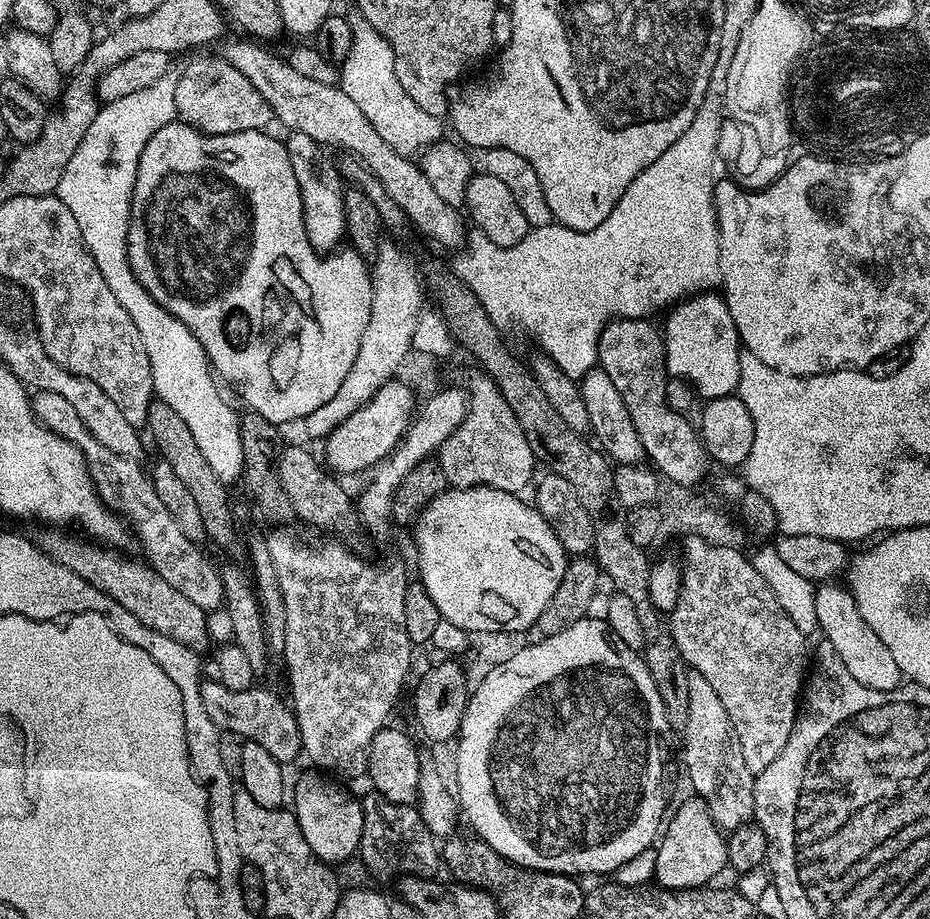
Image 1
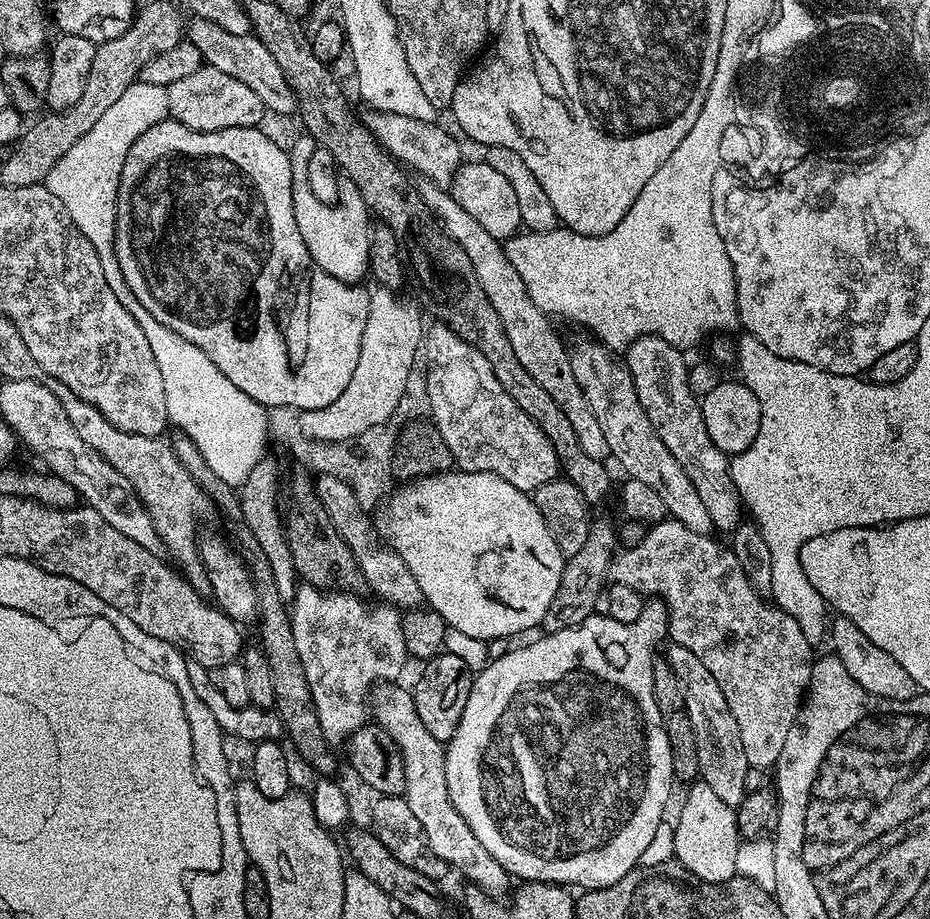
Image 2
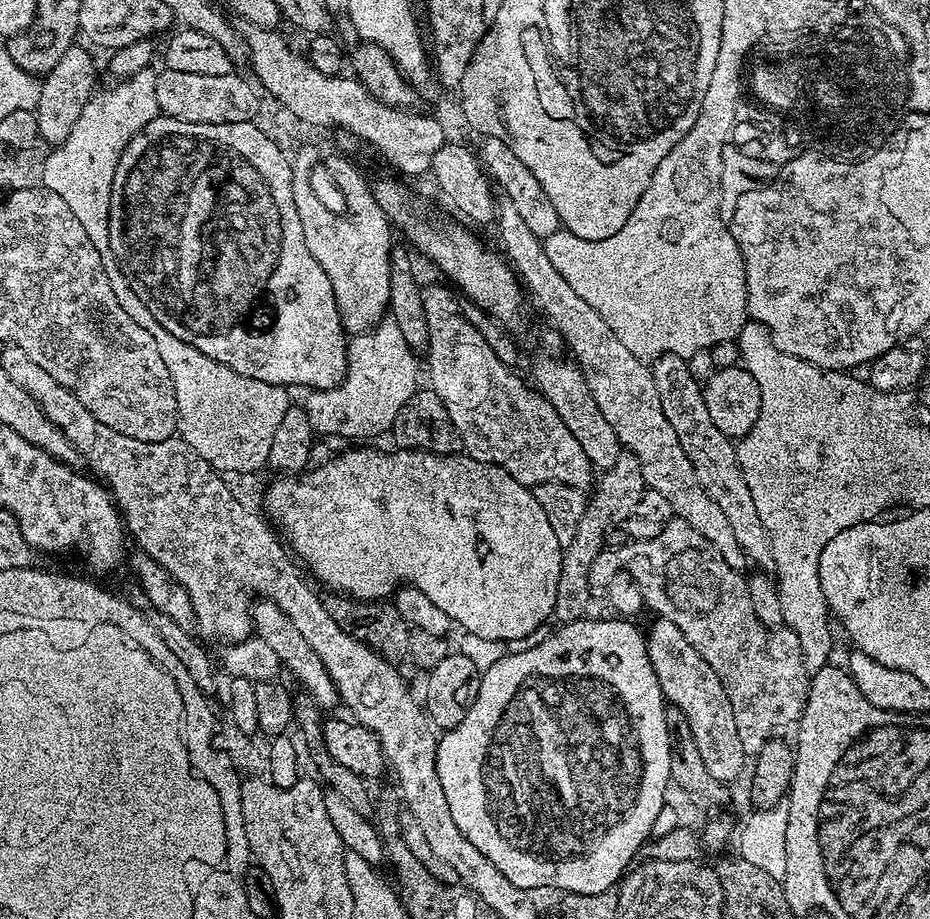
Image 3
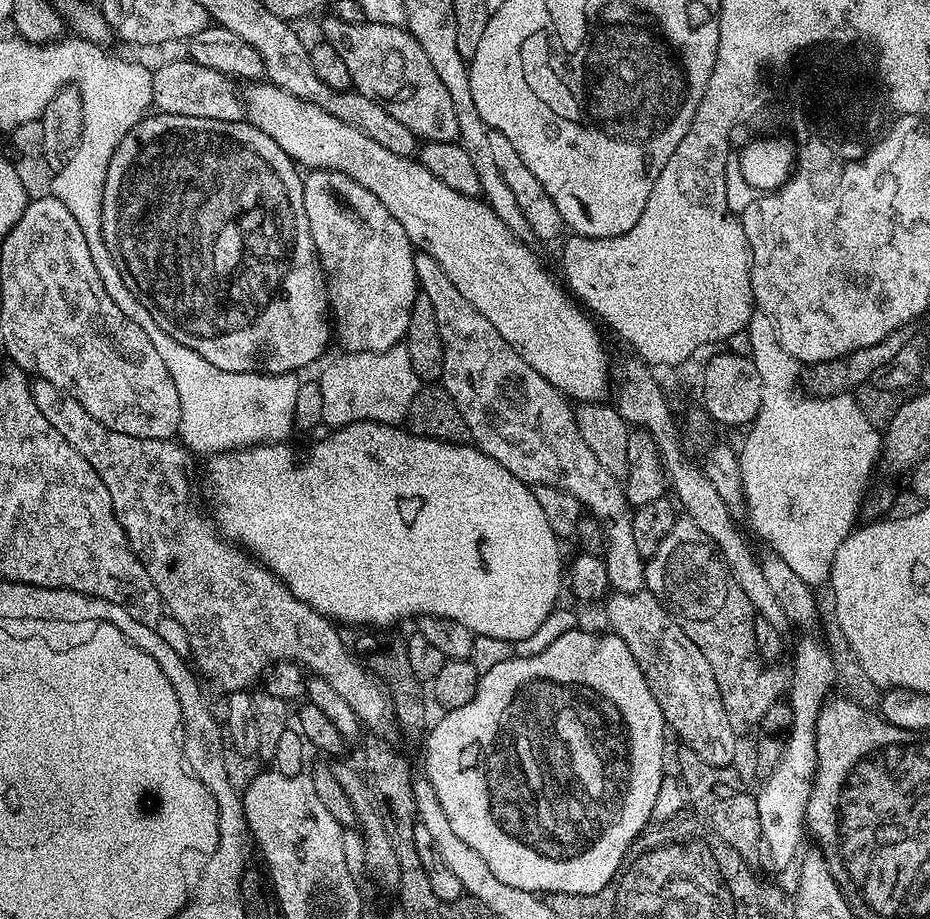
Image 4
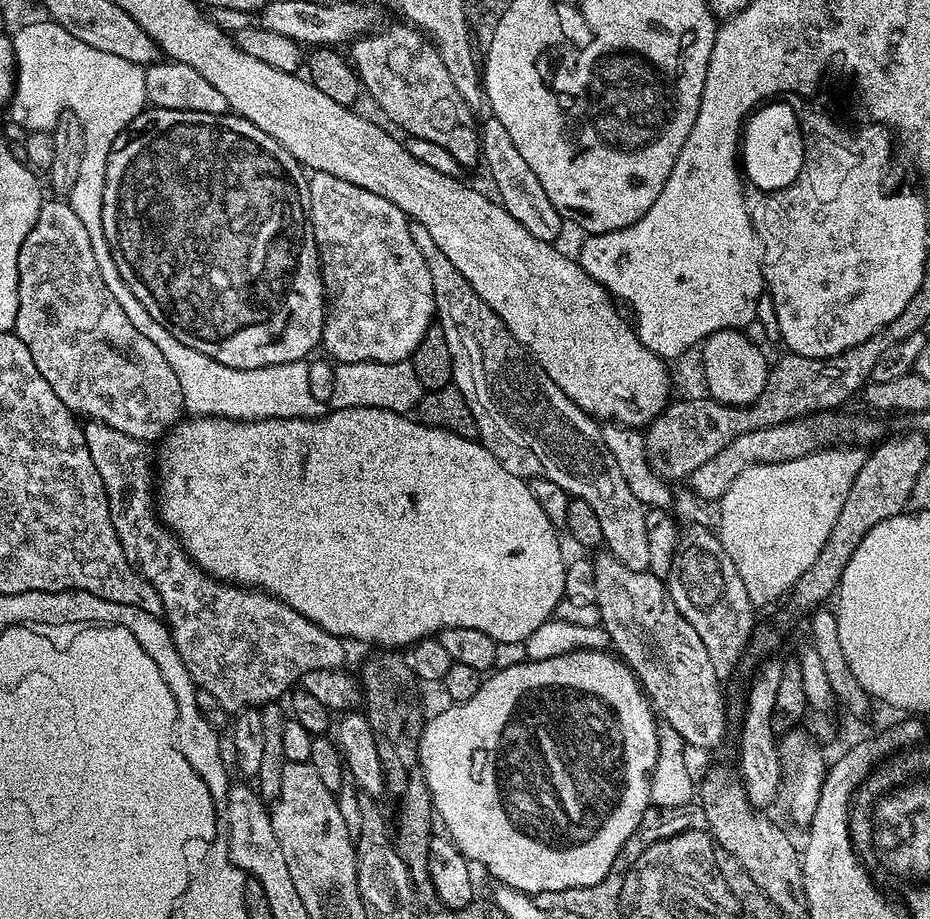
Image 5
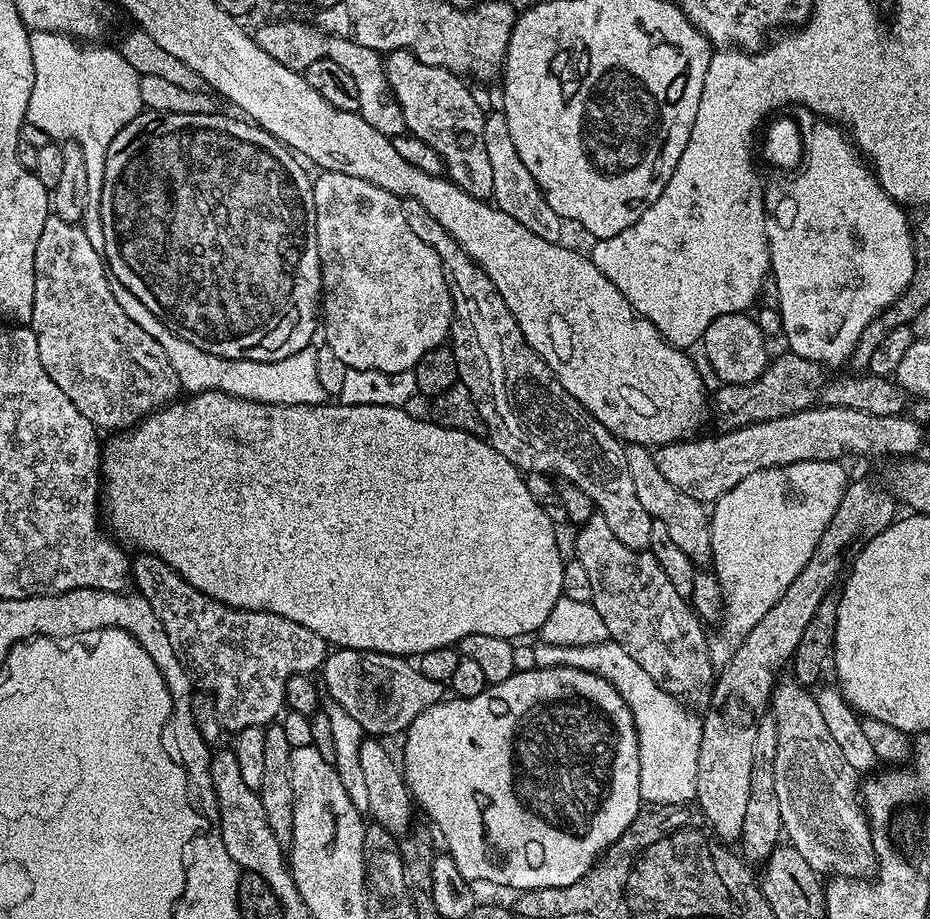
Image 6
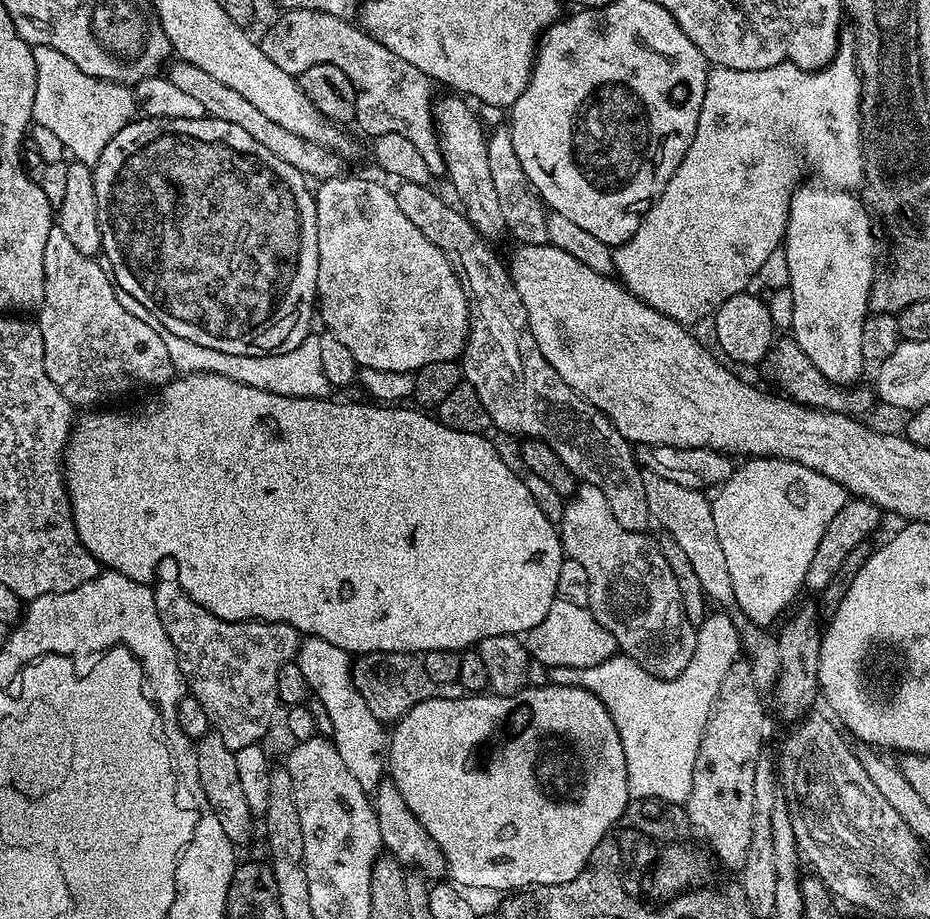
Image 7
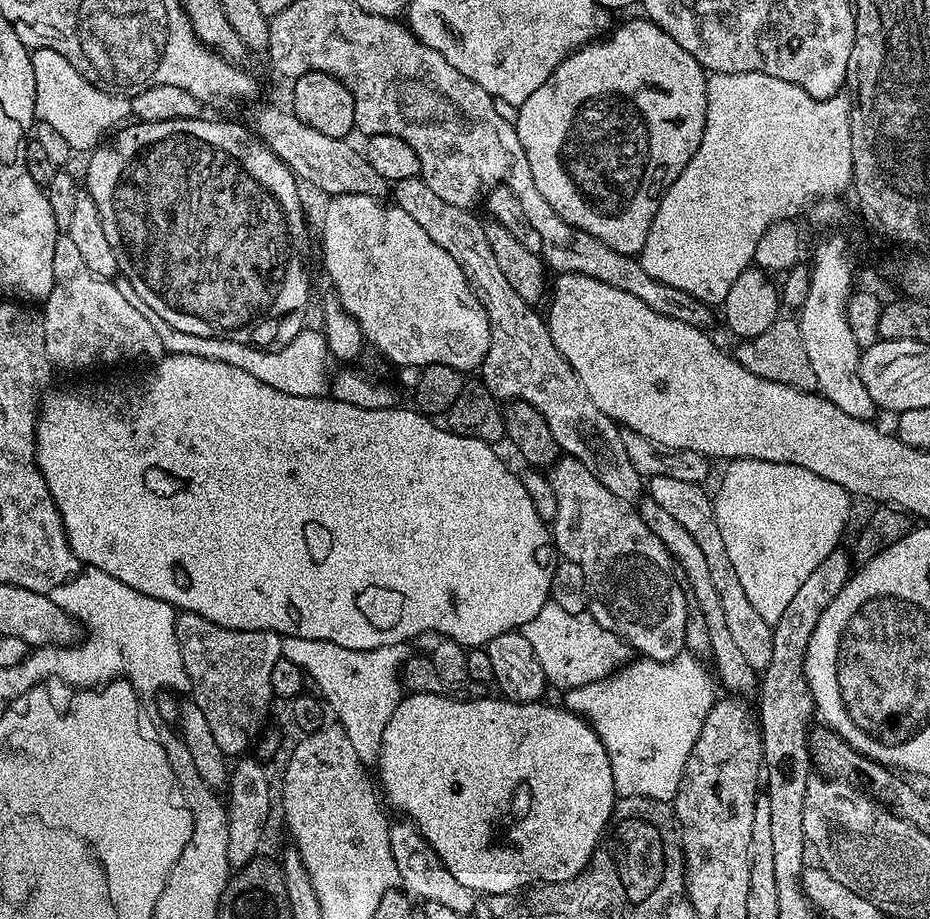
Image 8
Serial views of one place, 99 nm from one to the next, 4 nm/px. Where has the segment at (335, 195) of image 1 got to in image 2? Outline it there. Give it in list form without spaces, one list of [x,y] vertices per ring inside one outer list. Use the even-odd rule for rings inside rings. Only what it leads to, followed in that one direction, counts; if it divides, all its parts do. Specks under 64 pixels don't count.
[[[301,135],[301,140],[296,140],[290,147],[290,174],[292,175],[292,197],[294,198],[294,222],[298,222],[298,234],[302,234],[302,242],[306,242],[306,250],[310,250],[310,258],[326,274],[338,278],[347,284],[359,285],[360,279],[369,275],[369,256],[371,254],[371,236],[373,221],[370,219],[368,204],[362,198],[358,186],[350,182],[346,175],[339,177],[336,184],[336,201],[331,204],[328,200],[320,200],[318,193],[312,189],[312,180],[308,177],[308,152],[317,151],[318,145],[311,136]]]

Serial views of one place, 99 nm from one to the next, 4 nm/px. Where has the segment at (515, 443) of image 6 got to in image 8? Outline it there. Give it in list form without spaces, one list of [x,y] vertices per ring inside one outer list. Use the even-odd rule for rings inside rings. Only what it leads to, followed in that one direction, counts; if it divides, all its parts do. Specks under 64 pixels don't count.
[[[419,176],[395,181],[390,196],[396,207],[406,210],[406,214],[410,214],[410,218],[414,218],[414,222],[418,222],[418,226],[422,226],[422,230],[426,230],[426,234],[454,258],[454,262],[458,262],[468,283],[479,293],[490,321],[490,348],[480,364],[478,376],[490,394],[501,402],[521,400],[534,406],[550,426],[563,455],[582,462],[582,466],[586,466],[586,470],[590,470],[590,474],[594,474],[594,478],[598,478],[598,482],[619,500],[639,501],[646,484],[638,470],[634,470],[630,454],[626,454],[620,425],[594,406],[590,394],[586,394],[582,382],[578,382],[578,374],[574,374],[566,358],[558,354],[545,317],[541,313],[539,316],[537,309],[524,301],[510,282],[506,282],[490,250],[490,242],[486,242],[484,224],[475,216],[475,211],[442,202],[442,198],[438,198],[438,194],[434,194]]]

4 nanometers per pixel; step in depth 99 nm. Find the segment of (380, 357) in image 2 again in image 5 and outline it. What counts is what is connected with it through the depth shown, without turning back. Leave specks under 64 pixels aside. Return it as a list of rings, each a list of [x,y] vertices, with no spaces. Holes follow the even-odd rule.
[[[408,360],[398,362],[350,362],[336,364],[334,390],[330,404],[333,409],[376,408],[409,413],[419,404],[422,389],[414,366]]]

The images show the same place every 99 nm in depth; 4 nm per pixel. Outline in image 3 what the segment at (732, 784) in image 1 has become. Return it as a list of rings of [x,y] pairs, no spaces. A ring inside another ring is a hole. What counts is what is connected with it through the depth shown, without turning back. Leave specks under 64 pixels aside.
[[[656,618],[653,621],[646,628],[648,657],[650,666],[654,666],[654,674],[658,678],[664,699],[671,707],[686,714],[686,722],[690,722],[690,734],[694,734],[698,754],[702,754],[706,770],[710,770],[713,778],[733,782],[739,778],[743,768],[745,771],[746,757],[742,742],[738,739],[738,726],[734,726],[734,710],[730,710],[730,698],[726,698],[726,690],[722,690],[718,674],[714,674],[714,670],[706,666],[702,654],[698,654],[698,650],[686,642],[686,634],[682,634],[682,630],[678,630],[678,626],[669,620]]]

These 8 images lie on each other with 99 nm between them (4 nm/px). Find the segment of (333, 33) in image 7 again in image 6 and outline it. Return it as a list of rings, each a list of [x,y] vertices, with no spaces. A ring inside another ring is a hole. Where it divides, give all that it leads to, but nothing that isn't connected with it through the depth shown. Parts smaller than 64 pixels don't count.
[[[276,20],[273,24],[264,24],[260,29],[255,29],[254,39],[257,46],[266,50],[270,58],[274,58],[274,62],[282,62],[282,66],[301,74],[315,60],[338,62],[338,66],[342,66],[342,70],[346,70],[346,74],[350,74],[350,78],[354,78],[358,86],[360,116],[366,118],[366,122],[370,122],[370,126],[374,126],[378,134],[389,138],[405,135],[402,110],[388,85],[381,53],[366,46],[358,46],[358,42],[353,40],[323,32],[315,23],[303,24],[300,20]]]

